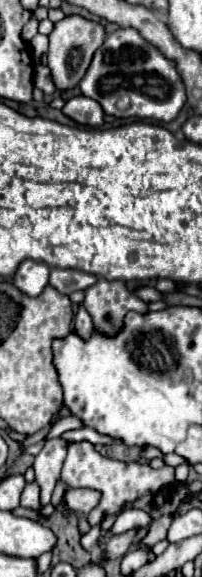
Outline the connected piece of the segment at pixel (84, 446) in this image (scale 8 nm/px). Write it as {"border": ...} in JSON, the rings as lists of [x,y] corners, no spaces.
{"border":[[[87,441],[69,445],[61,479],[65,481],[67,487],[87,487],[87,489],[97,489],[101,493],[101,501],[87,515],[87,521],[91,527],[103,523],[103,519],[109,515],[121,513],[123,507],[131,505],[133,501],[141,499],[143,495],[155,495],[155,493],[175,485],[173,467],[165,465],[161,469],[151,469],[149,465],[141,465],[141,463],[133,463],[133,461],[129,461],[129,463],[115,461],[115,459],[109,459],[109,457],[103,457],[101,453],[97,453],[93,449],[93,445]]]}

